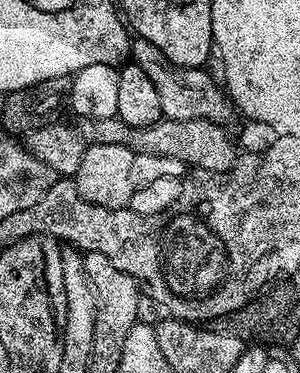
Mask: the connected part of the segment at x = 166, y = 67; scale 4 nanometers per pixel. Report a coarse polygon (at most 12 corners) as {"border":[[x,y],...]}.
{"border":[[150,42],[131,63],[154,82],[170,120],[224,124],[234,113],[204,68],[180,68]]}

